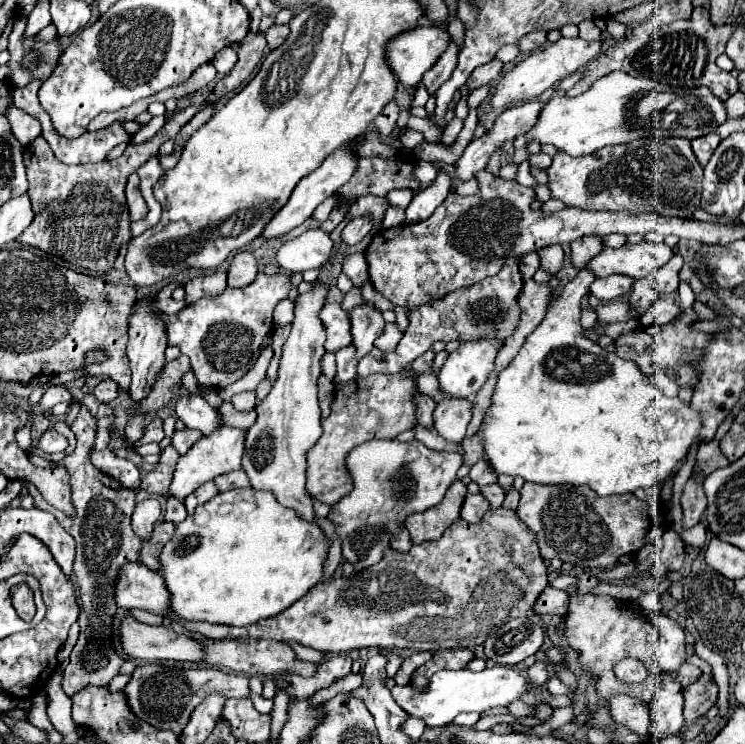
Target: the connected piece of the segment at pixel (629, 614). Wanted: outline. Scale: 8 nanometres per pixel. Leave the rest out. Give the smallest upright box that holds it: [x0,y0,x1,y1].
[564,593,662,703]

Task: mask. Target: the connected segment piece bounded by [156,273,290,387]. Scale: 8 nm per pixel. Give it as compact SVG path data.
M258 273L254 283L248 287L226 287L224 293L212 299L200 299L194 305L186 305L182 311L178 311L178 315L156 313L156 317L166 327L168 345L176 345L184 355L190 357L198 383L206 387L226 387L242 379L256 363L262 339L274 329L272 311L282 299L288 297L288 291L288 275Z

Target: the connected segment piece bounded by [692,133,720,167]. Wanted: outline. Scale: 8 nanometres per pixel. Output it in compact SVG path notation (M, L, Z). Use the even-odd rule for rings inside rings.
M710 133L710 135L706 135L706 137L698 137L698 139L692 141L692 151L694 151L694 155L700 159L698 163L702 163L702 167L710 161L710 155L712 155L714 149L718 147L718 143L720 143L718 133Z

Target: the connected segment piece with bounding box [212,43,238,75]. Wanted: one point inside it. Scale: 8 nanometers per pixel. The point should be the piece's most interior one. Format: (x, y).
(225, 60)

